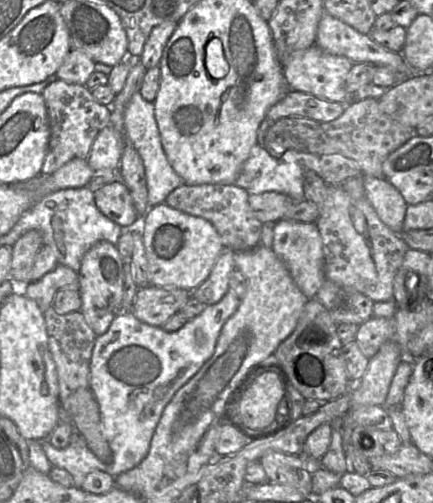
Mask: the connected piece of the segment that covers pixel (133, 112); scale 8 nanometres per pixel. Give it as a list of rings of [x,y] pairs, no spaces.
[[[136,92],[124,113],[124,137],[139,153],[147,179],[149,208],[164,203],[168,195],[176,188],[185,184],[184,180],[174,171],[164,152],[159,129],[155,119],[154,102],[146,101],[141,92]]]

